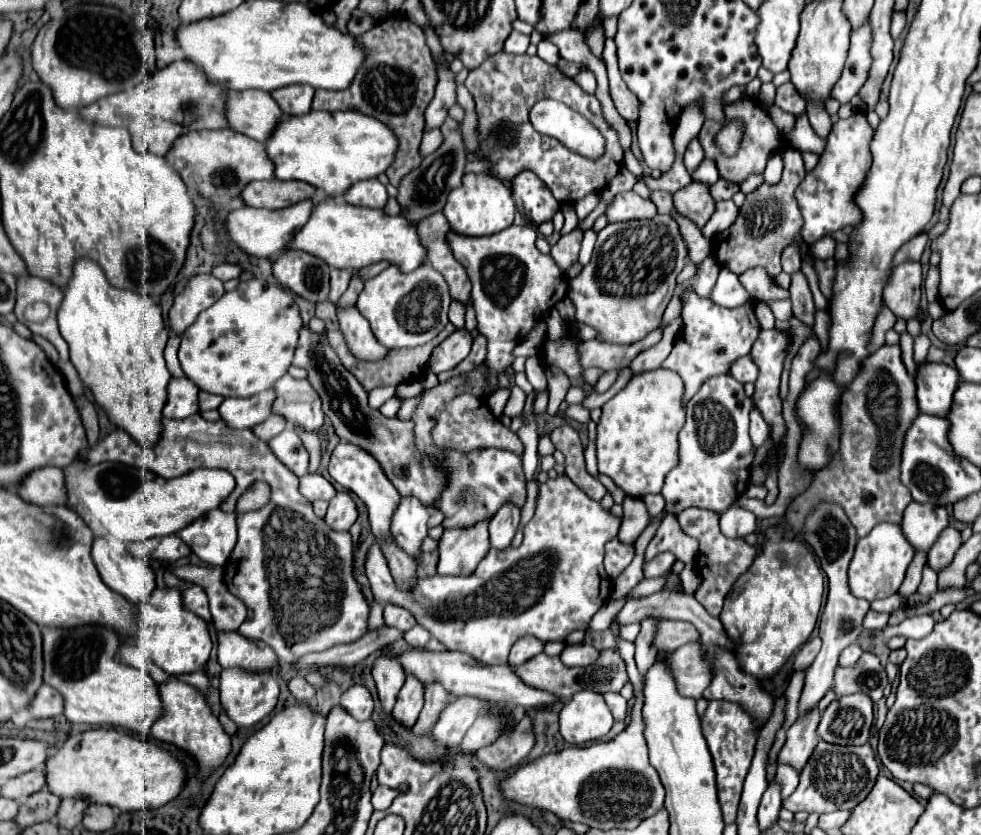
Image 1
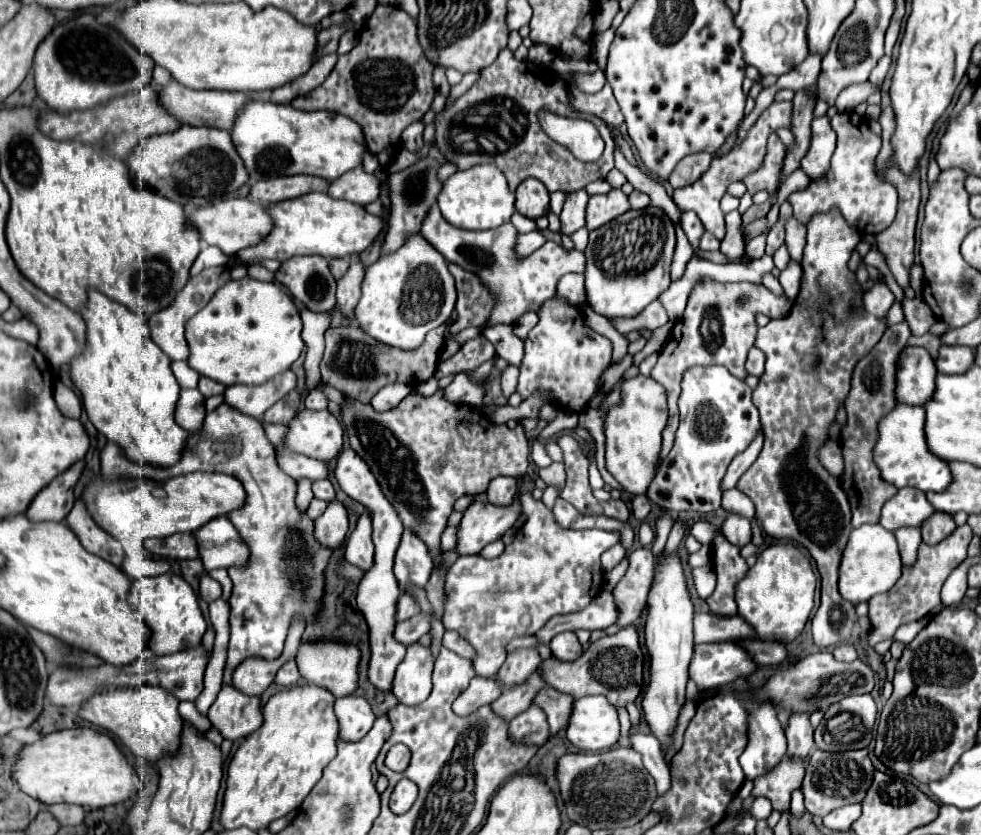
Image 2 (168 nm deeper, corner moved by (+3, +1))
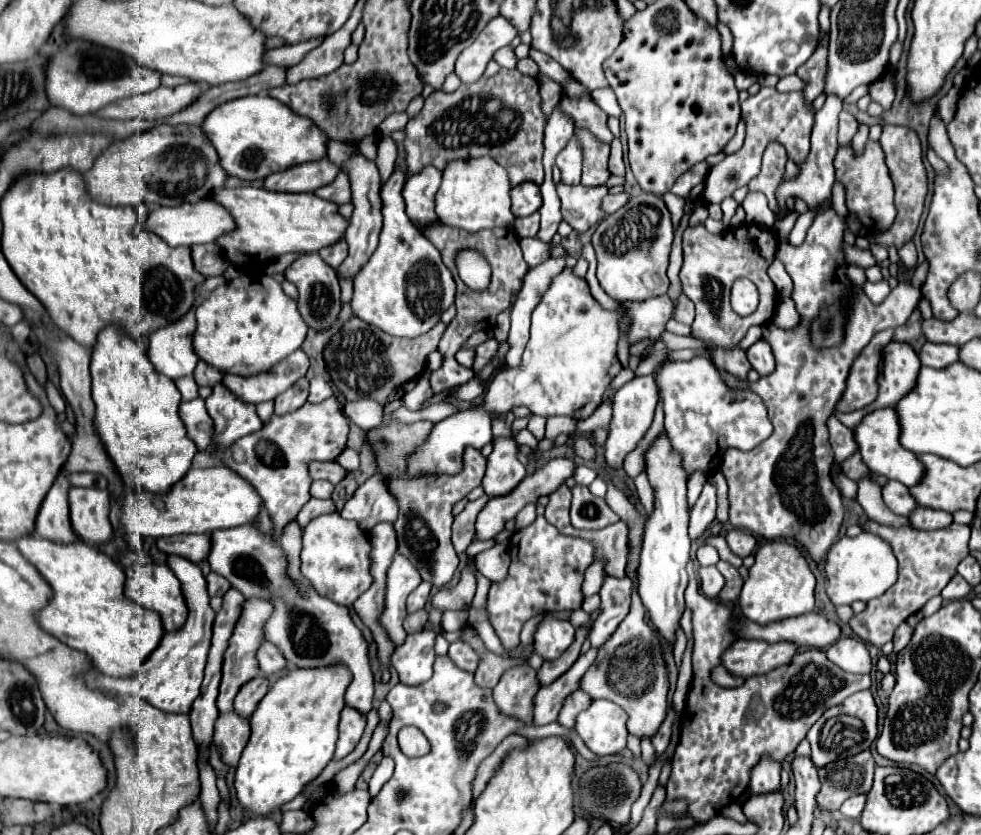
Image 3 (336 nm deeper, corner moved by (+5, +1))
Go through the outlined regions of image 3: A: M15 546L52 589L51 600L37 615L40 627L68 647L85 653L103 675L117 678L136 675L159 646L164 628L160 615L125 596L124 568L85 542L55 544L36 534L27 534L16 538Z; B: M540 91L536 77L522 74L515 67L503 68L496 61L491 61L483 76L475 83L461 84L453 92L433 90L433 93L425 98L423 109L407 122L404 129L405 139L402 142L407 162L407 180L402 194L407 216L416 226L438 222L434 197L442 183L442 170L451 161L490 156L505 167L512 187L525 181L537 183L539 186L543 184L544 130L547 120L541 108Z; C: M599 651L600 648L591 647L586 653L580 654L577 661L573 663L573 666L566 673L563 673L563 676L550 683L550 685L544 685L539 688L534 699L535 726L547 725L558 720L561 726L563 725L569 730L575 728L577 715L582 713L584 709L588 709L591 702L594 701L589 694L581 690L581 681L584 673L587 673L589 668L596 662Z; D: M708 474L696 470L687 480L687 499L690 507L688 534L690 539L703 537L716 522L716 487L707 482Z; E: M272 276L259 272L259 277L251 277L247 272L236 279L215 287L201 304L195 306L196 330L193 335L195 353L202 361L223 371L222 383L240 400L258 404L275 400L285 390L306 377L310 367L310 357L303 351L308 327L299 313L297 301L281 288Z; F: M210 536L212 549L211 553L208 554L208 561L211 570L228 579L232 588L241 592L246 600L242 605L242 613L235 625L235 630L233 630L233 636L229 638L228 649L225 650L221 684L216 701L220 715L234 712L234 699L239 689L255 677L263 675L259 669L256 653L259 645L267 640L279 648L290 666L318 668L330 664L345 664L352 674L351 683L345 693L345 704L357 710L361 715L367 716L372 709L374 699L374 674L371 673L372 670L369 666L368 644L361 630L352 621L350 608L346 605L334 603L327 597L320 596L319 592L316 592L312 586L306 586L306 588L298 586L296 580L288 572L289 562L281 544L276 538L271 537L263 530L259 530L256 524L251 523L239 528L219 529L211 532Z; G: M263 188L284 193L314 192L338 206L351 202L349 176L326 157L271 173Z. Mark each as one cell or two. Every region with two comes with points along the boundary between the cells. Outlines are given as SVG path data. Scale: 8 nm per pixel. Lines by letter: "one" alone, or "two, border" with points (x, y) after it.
A: one
B: two, border (441, 170), (437, 166), (427, 164), (407, 179)
C: two, border (580, 690), (571, 692), (564, 699), (558, 713), (558, 719)
D: two, border (706, 481), (699, 495), (691, 508)
E: two, border (301, 348), (297, 348), (268, 369), (253, 375), (242, 376), (231, 372), (224, 374)
F: two, border (246, 600), (254, 597), (266, 598), (272, 606), (269, 616), (262, 625), (264, 639)
G: two, border (340, 170), (330, 182), (320, 186), (314, 192)

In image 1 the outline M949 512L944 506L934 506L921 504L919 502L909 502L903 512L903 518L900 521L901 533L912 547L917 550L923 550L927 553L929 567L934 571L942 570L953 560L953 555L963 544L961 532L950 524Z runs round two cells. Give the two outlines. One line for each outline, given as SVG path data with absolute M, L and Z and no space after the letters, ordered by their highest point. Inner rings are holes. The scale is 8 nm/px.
M909 502L900 521L901 533L914 549L928 553L932 543L950 524L948 513L944 506Z
M949 524L938 536L936 542L932 543L927 553L927 565L933 568L934 571L942 570L952 562L953 555L963 544L960 533L952 524Z

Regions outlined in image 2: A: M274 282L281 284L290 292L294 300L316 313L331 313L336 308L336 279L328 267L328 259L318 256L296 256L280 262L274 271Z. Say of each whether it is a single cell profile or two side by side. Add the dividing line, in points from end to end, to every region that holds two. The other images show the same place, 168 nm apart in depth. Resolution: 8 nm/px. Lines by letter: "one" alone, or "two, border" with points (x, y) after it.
A: one

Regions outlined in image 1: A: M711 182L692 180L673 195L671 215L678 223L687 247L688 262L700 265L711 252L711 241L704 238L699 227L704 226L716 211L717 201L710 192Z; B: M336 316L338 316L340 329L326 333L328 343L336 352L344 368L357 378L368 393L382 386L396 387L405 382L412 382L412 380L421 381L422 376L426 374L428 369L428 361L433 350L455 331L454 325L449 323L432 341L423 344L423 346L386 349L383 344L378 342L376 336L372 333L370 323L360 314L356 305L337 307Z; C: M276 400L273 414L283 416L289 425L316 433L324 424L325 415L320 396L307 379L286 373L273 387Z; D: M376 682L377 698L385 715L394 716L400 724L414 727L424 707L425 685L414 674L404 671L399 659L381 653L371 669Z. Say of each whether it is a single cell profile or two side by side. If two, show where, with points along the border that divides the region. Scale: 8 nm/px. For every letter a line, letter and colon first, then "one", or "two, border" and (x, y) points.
A: two, border (673, 211), (675, 210), (687, 217), (698, 227)
B: two, border (337, 330), (343, 336), (349, 349), (360, 359), (380, 359), (388, 349)
C: one
D: two, border (407, 673), (397, 692), (391, 714)

